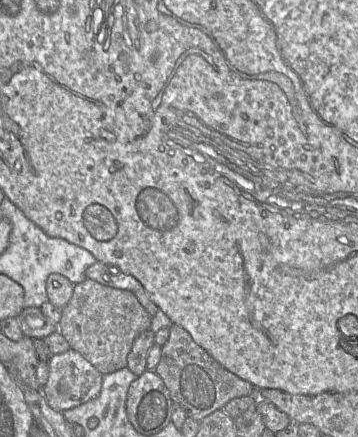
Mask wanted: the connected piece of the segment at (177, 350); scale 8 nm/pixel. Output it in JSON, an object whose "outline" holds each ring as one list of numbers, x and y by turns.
{"outline":[[181,326,169,327,169,338,161,348,160,361,155,372,163,380,173,403,179,404,187,416,201,421,216,410,222,409,230,400,254,395,256,388,246,380,225,369]]}

